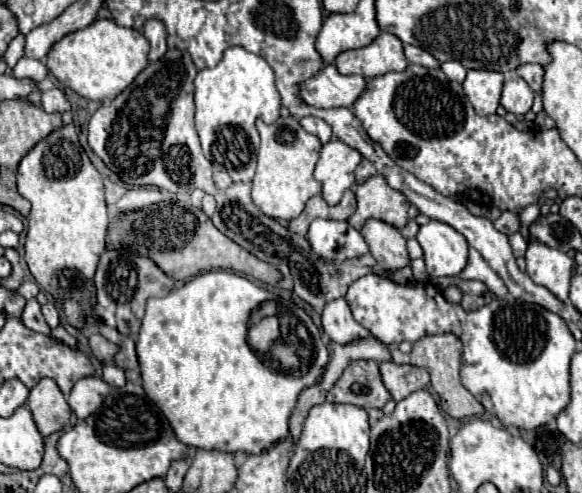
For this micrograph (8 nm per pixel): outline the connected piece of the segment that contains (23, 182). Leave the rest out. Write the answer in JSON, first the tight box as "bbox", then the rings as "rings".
{"bbox":[18,123,108,329],"rings":[[[74,123],[54,129],[38,141],[20,161],[18,191],[32,203],[24,259],[42,289],[62,303],[68,323],[76,329],[86,327],[84,313],[94,309],[94,273],[102,255],[108,209],[104,201],[104,181],[78,141]]]}

